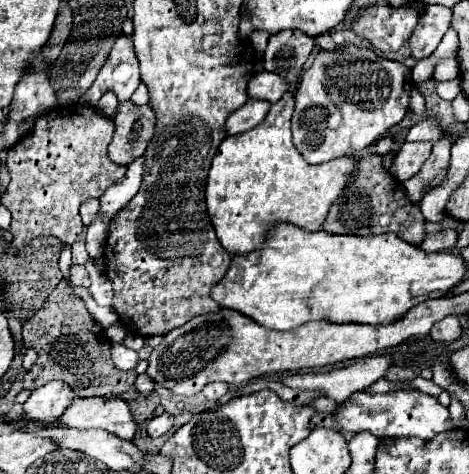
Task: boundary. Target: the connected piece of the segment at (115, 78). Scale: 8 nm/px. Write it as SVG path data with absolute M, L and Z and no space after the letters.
M122 33L118 35L104 67L100 69L98 79L84 93L82 103L94 107L106 91L112 91L118 97L118 101L128 101L136 91L138 81L140 81L140 69L132 47L132 37Z

